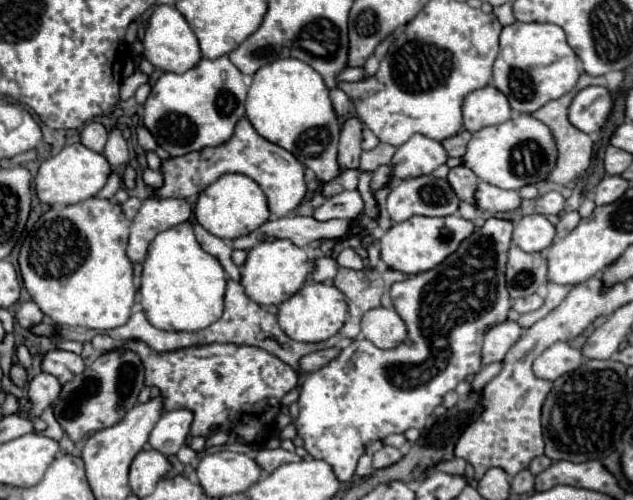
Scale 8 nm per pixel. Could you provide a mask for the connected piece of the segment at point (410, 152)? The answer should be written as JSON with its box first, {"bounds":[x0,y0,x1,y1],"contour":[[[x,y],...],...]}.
{"bounds":[392,134,448,178],"contour":[[[414,134],[406,144],[396,148],[392,156],[394,178],[410,178],[432,174],[438,166],[446,164],[448,154],[442,142],[426,138],[422,134]]]}

